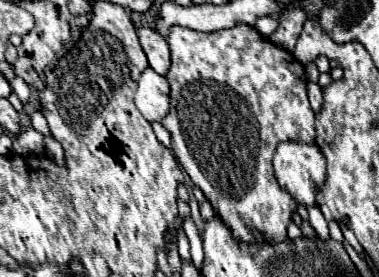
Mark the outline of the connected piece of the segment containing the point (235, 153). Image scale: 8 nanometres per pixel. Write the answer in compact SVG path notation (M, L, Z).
M240 24L228 30L216 30L216 32L196 32L196 30L188 30L184 26L172 26L172 30L168 32L168 44L170 44L170 52L172 52L172 66L166 74L168 84L170 84L170 112L168 116L162 120L162 126L170 132L172 138L172 152L176 156L176 160L180 162L180 166L188 172L188 176L192 178L192 182L196 186L200 186L200 190L204 192L204 196L208 198L208 202L214 206L216 214L222 218L222 222L232 230L232 236L236 240L242 242L260 242L260 240L286 240L286 226L292 220L292 210L296 210L296 200L276 182L274 176L274 168L272 168L272 156L274 150L278 148L280 142L292 140L292 142L304 142L310 144L316 138L316 130L314 130L314 112L308 104L308 96L306 96L306 70L304 66L292 56L292 52L272 44L266 36L262 36L254 26L248 24Z

